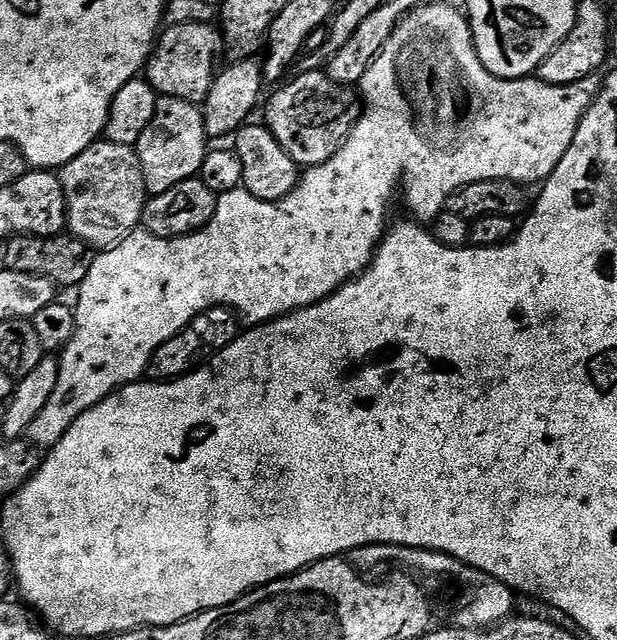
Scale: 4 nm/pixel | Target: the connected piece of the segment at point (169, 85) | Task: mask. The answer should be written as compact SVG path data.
M213 23L172 25L159 35L146 62L144 79L159 96L184 98L199 106L205 104L218 64L218 51L224 48L222 33Z

